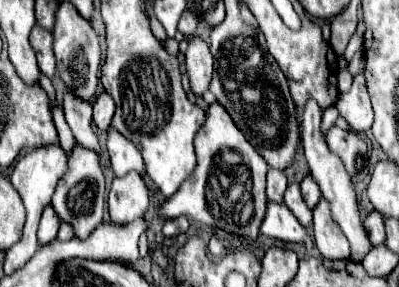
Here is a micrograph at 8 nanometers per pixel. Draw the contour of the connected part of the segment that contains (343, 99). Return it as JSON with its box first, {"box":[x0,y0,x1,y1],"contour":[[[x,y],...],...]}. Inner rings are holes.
{"box":[336,75,374,133],"contour":[[[364,75],[354,77],[350,91],[346,95],[340,95],[340,99],[336,103],[336,109],[348,121],[352,131],[364,133],[364,131],[370,129],[370,123],[374,119],[374,111],[372,111],[370,95],[366,91]]]}

